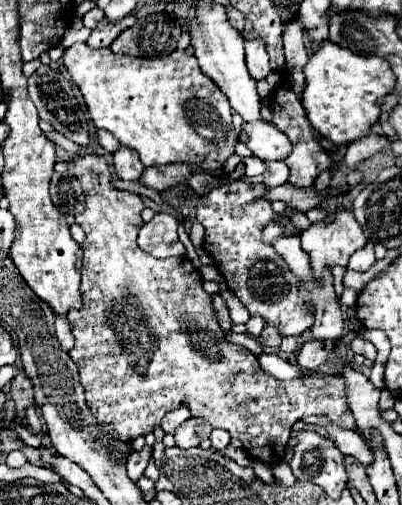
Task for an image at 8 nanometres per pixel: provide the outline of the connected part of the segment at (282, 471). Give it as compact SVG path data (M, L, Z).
M278 462L278 464L274 464L274 466L272 466L272 474L274 474L274 478L276 478L278 482L282 482L282 484L286 484L286 486L296 482L296 478L292 476L290 466L288 466L286 462Z

